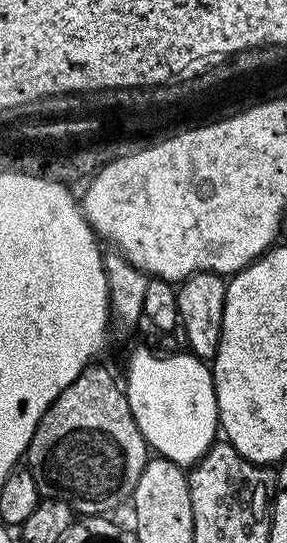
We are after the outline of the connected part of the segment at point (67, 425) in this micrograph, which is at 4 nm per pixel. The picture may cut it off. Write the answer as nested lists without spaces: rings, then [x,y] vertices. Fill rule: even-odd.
[[[95,362],[88,366],[73,383],[69,386],[65,386],[65,390],[61,390],[61,394],[51,403],[49,410],[45,410],[41,422],[37,422],[37,430],[33,430],[33,438],[29,442],[29,446],[25,453],[25,466],[33,474],[33,482],[37,482],[37,490],[39,491],[40,497],[49,500],[64,500],[75,513],[82,514],[87,518],[95,518],[100,514],[106,514],[119,503],[125,503],[134,497],[137,478],[141,478],[141,470],[145,470],[148,459],[149,445],[147,439],[141,434],[137,422],[133,418],[133,410],[127,401],[127,393],[124,385],[120,383],[120,381],[119,384],[115,381],[115,376],[109,369],[102,368],[99,362]]]

